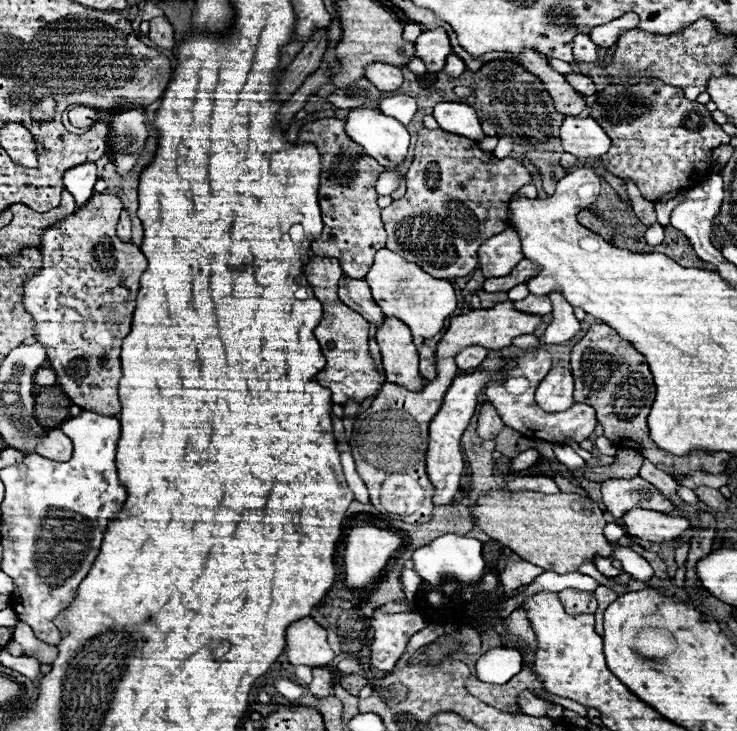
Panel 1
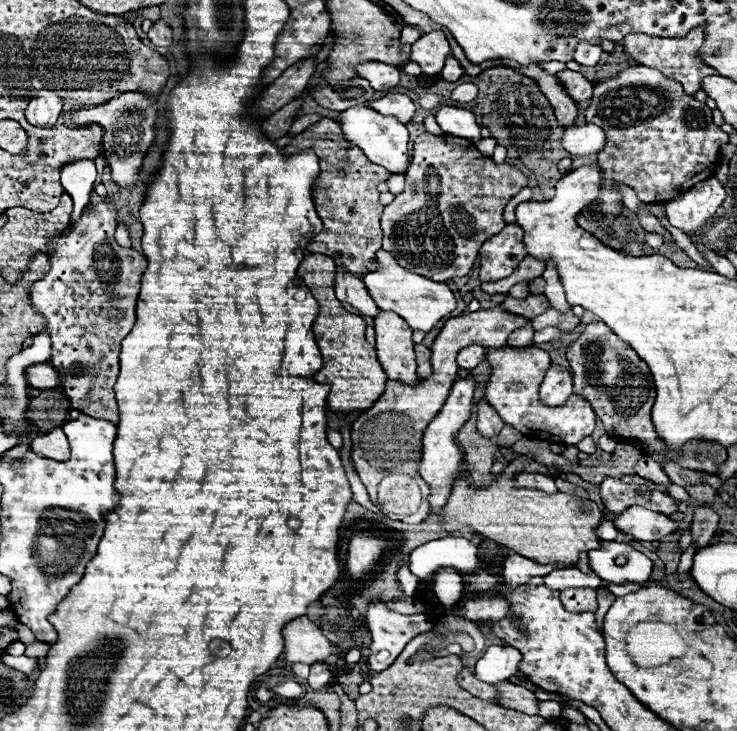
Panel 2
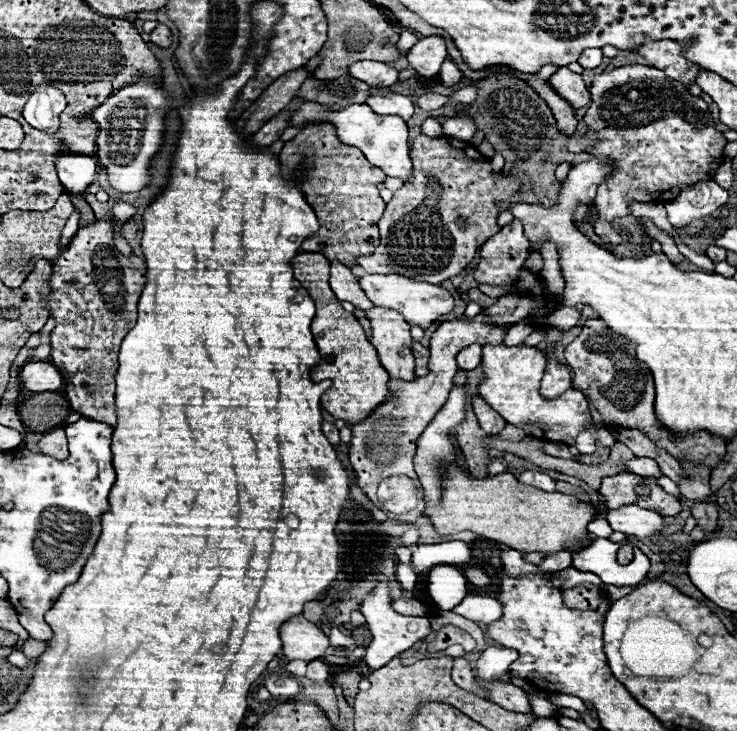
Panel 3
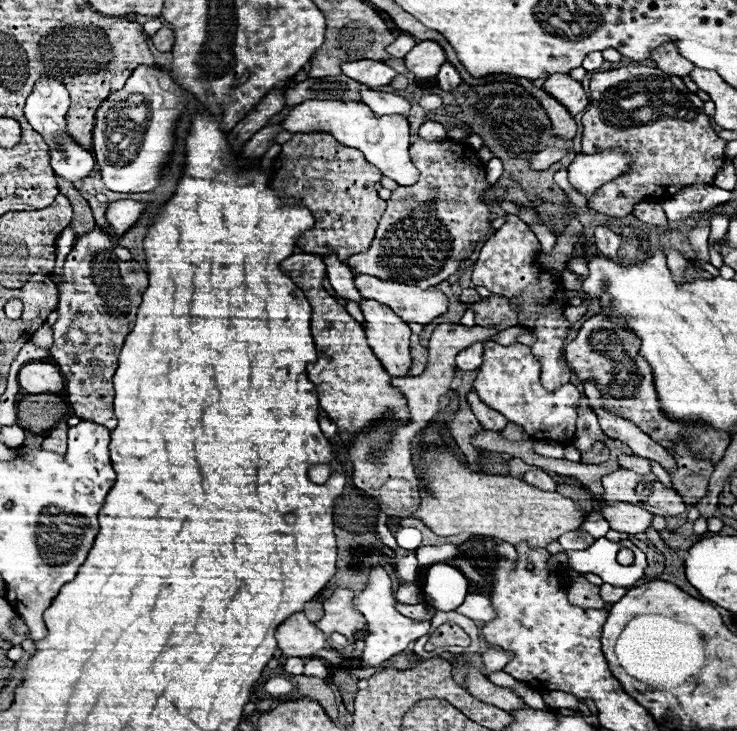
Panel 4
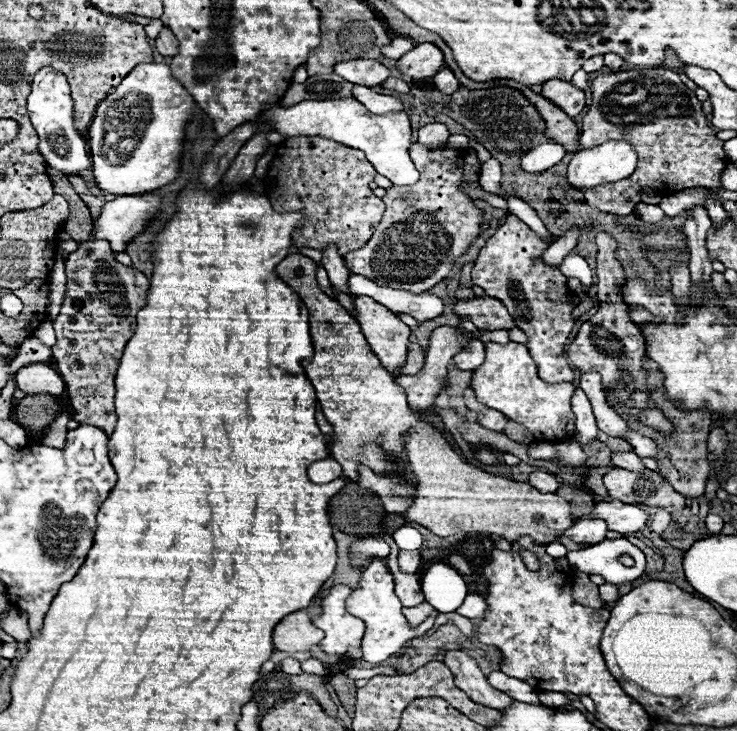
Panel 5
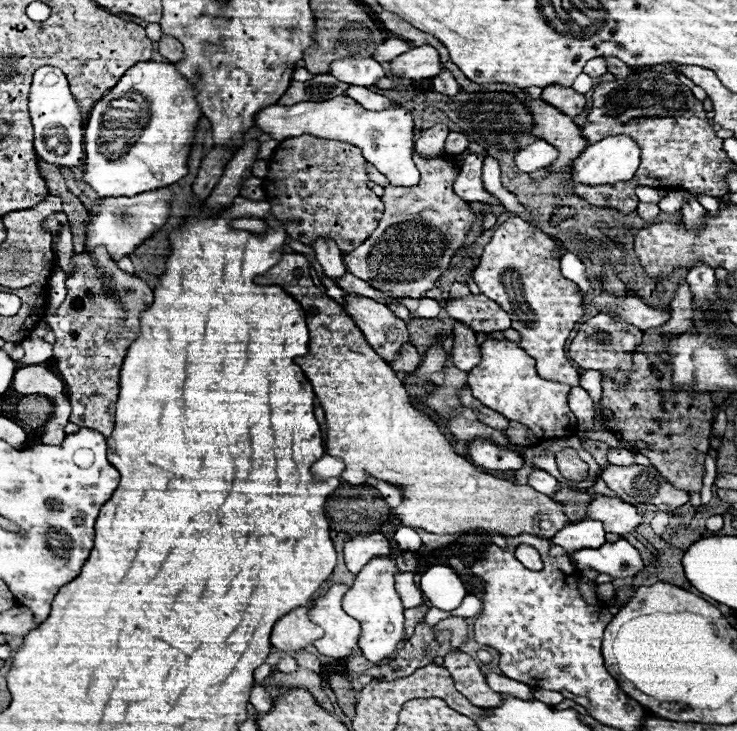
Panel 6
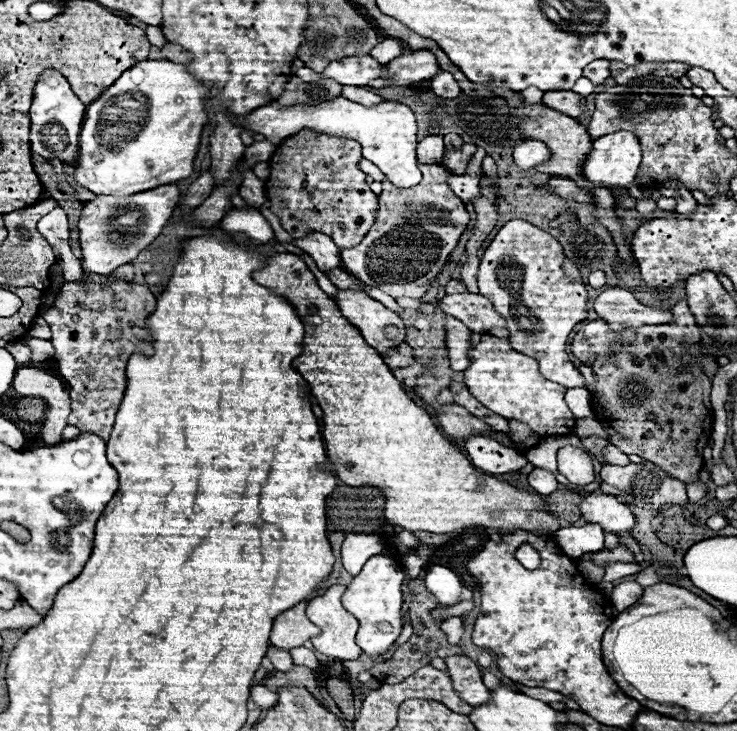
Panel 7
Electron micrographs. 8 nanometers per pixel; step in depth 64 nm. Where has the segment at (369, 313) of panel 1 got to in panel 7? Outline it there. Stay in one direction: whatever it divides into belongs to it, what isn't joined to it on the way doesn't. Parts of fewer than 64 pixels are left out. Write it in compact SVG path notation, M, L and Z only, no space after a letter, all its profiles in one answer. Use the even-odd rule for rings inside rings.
M312 232L312 234L306 236L306 238L294 240L294 244L296 244L298 248L302 248L304 252L308 252L308 254L314 258L316 266L318 266L322 272L332 272L334 268L340 268L340 266L342 266L340 250L338 250L338 246L330 240L330 236Z

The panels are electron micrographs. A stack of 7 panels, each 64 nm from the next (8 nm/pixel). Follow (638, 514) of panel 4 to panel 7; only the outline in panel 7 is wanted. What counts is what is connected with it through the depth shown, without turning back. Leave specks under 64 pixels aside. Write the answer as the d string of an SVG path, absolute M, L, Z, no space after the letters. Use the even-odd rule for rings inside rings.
M600 492L588 494L580 504L580 510L586 520L594 524L602 524L604 532L612 532L612 534L630 532L636 524L630 506L618 502L616 496L608 496L608 494L600 494Z

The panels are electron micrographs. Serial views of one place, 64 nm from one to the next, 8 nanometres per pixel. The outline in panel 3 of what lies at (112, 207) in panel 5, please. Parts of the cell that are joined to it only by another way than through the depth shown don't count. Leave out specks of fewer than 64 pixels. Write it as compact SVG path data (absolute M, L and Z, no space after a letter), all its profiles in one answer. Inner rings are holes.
M118 202L118 204L114 206L114 210L112 210L112 218L114 218L118 224L126 222L126 220L132 218L132 216L134 216L134 206L132 206L132 204L126 204L126 202Z

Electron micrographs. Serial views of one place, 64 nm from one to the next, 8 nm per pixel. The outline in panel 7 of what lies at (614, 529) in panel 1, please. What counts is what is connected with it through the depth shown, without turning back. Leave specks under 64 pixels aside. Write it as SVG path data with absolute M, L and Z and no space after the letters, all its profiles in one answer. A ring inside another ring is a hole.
M592 522L584 526L566 526L554 532L554 542L566 556L574 558L582 556L582 552L598 552L598 548L604 548L604 530Z

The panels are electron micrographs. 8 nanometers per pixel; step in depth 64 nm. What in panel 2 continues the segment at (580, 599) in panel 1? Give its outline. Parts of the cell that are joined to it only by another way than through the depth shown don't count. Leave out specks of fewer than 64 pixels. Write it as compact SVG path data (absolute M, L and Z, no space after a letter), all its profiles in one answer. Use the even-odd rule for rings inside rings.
M568 588L560 592L560 600L568 612L596 612L596 590Z

